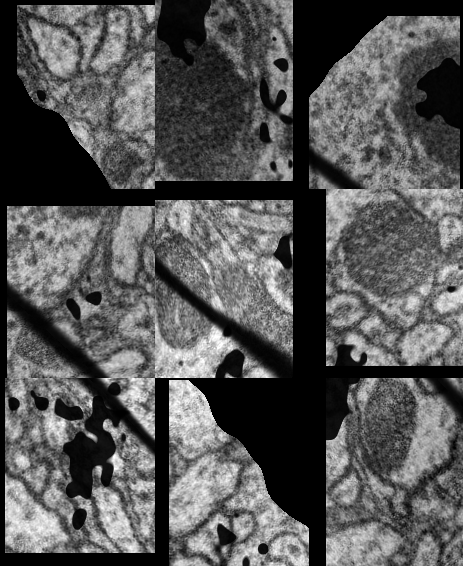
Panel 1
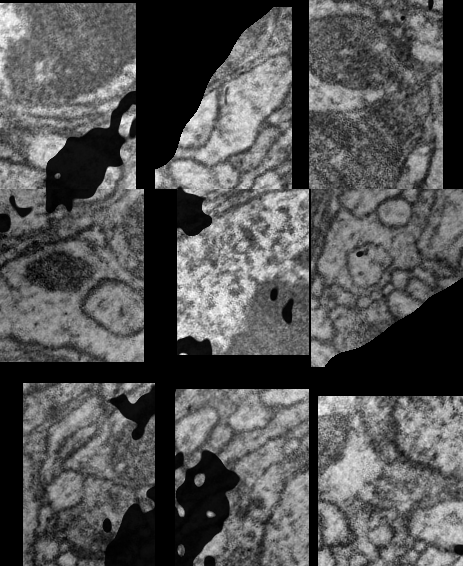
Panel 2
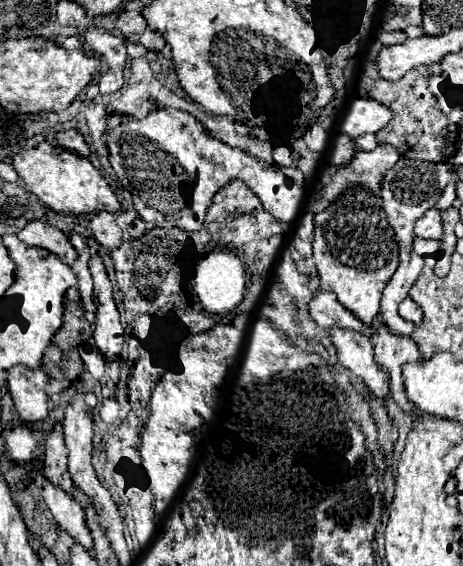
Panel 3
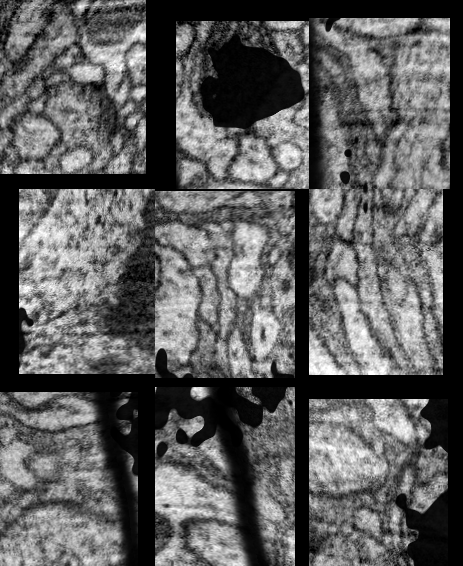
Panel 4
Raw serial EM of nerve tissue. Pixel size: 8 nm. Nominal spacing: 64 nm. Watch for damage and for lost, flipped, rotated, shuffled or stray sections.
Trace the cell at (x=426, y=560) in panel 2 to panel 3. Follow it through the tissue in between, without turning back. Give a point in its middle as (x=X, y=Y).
(x=327, y=312)

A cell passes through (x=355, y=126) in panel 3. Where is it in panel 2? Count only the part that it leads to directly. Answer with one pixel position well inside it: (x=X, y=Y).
(x=62, y=492)

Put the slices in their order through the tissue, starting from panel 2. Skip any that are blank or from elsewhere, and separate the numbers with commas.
2, 4, 1, 3

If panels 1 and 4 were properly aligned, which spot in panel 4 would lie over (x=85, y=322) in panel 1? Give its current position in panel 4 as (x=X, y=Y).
(x=77, y=468)

